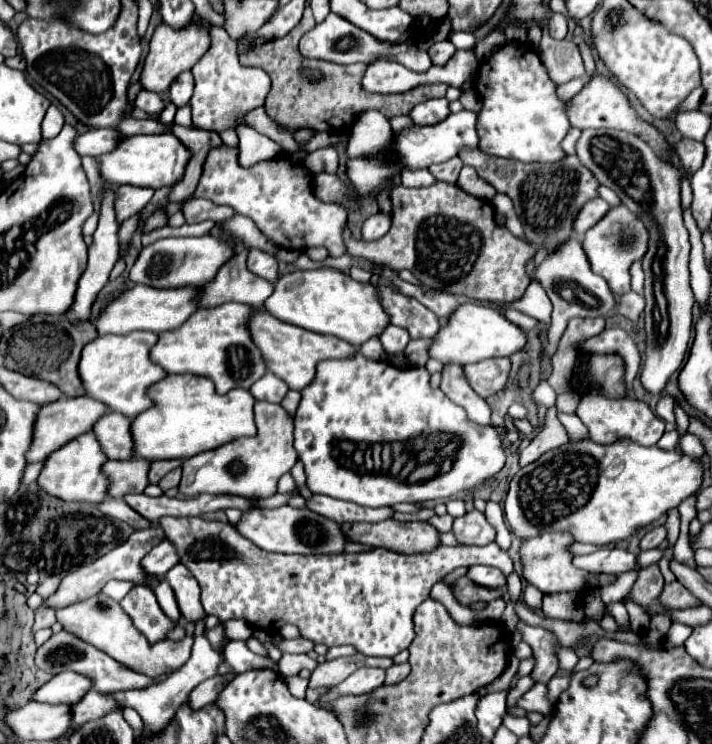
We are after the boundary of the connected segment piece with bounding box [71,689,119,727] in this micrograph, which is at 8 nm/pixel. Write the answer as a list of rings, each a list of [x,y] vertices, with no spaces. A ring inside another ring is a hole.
[[[91,689],[81,701],[71,705],[71,721],[77,727],[77,725],[83,725],[91,719],[103,717],[105,713],[109,713],[115,707],[119,707],[119,705],[113,699],[109,699],[105,693]]]

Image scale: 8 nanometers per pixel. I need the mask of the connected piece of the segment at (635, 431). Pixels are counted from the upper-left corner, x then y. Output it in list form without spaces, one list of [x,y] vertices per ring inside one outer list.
[[[597,395],[583,397],[577,407],[577,417],[589,429],[589,437],[603,445],[613,443],[619,437],[629,437],[643,447],[651,447],[661,439],[661,435],[665,431],[665,421],[659,419],[649,409],[647,403],[643,403],[639,399],[631,399],[631,397],[623,397],[623,399],[607,399],[607,397],[597,397]]]

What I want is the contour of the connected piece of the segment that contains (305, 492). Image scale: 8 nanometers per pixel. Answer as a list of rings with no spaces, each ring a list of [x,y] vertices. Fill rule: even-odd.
[[[301,461],[295,463],[295,467],[291,469],[291,475],[293,475],[293,479],[295,479],[295,483],[297,483],[301,495],[303,495],[303,497],[311,497],[309,489],[305,487],[305,471],[303,471],[303,463],[301,463]]]

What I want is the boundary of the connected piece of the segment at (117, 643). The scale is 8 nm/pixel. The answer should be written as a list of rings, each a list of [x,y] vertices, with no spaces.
[[[95,595],[91,599],[73,603],[69,607],[63,607],[57,611],[57,621],[67,629],[69,633],[75,633],[79,639],[95,645],[109,657],[117,659],[125,667],[145,673],[145,675],[161,675],[165,671],[175,671],[179,669],[191,655],[191,645],[193,645],[193,635],[195,626],[183,617],[179,619],[179,625],[185,630],[185,639],[181,641],[159,641],[155,645],[149,645],[149,641],[133,627],[131,619],[121,611],[117,601],[111,601],[105,595]]]

